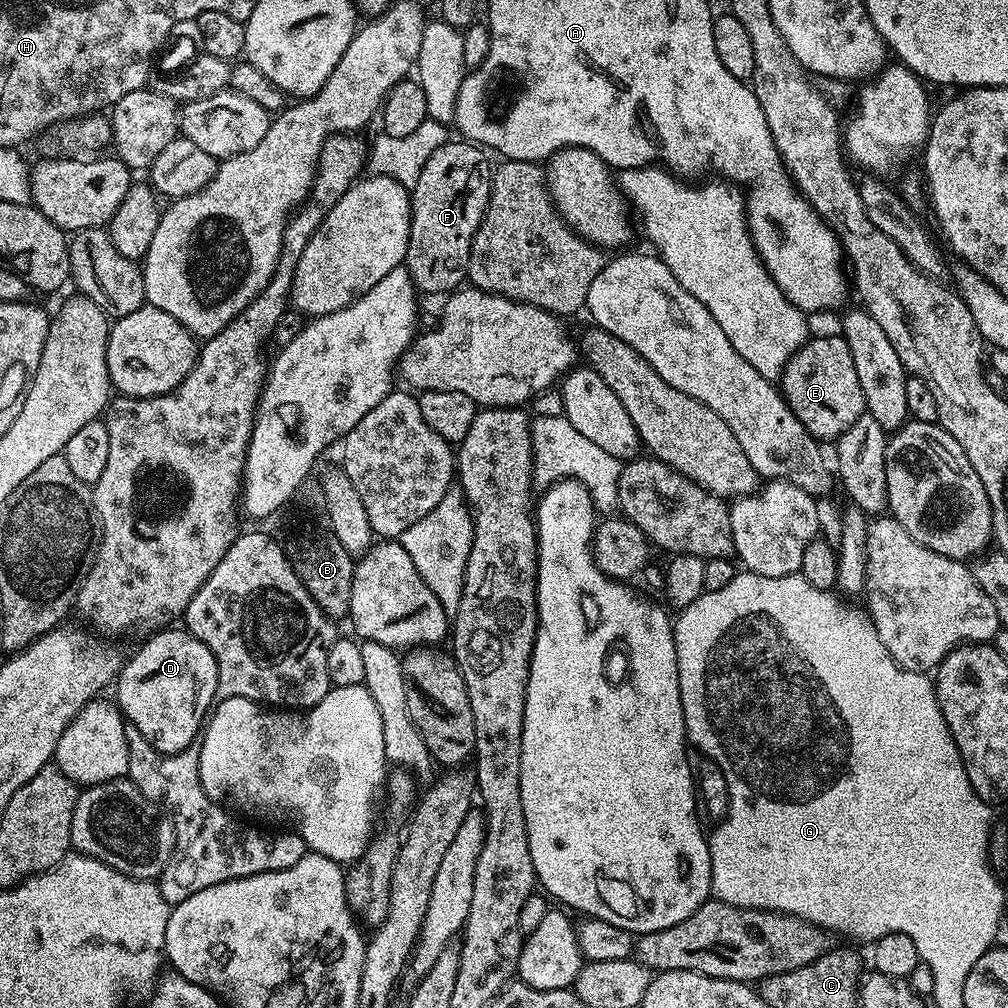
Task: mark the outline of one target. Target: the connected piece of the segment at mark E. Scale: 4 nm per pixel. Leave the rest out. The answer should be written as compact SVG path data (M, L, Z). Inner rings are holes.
M813 335L807 344L793 354L778 381L790 410L794 410L802 426L806 426L808 433L820 442L835 441L866 412L862 382L858 382L858 370L854 370L850 346L843 335L835 335Z

